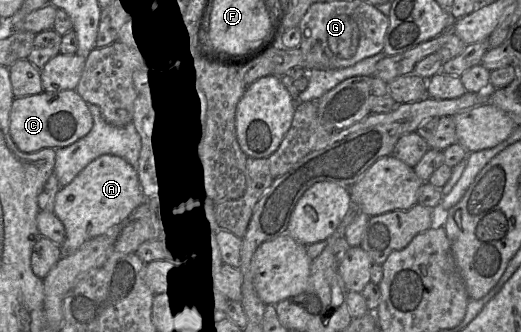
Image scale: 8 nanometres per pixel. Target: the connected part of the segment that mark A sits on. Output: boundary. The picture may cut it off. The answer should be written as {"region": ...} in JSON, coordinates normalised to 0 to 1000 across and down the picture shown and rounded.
{"region":[[[194,467],[169,494],[129,560],[107,587],[102,642],[123,678],[127,714],[113,738],[121,768],[136,765],[165,726],[202,705],[221,678],[236,678],[253,639],[278,602],[261,509],[221,467]]]}

